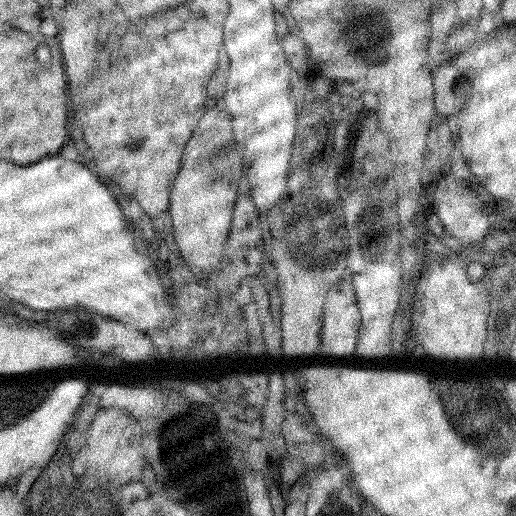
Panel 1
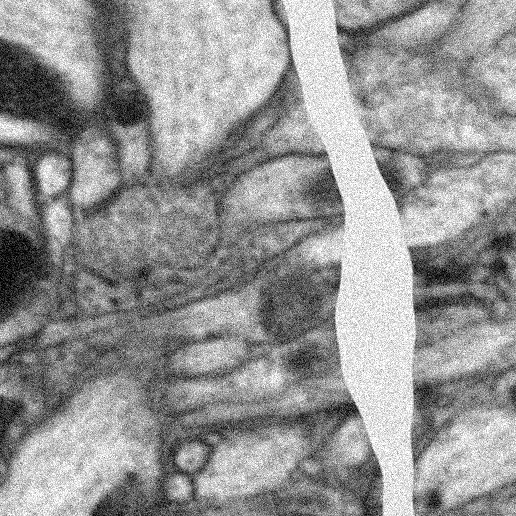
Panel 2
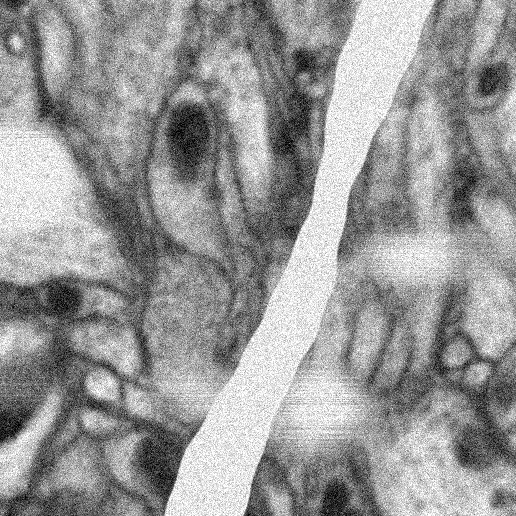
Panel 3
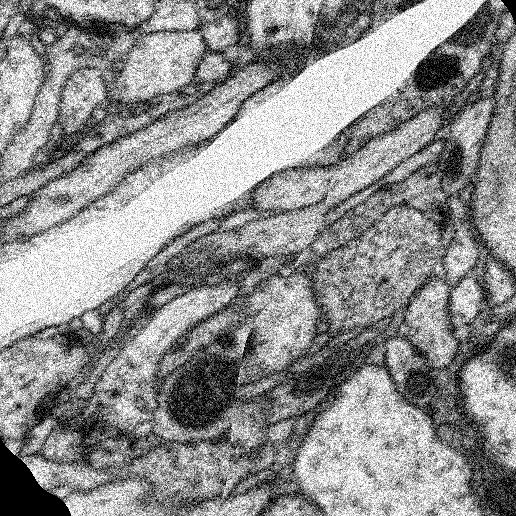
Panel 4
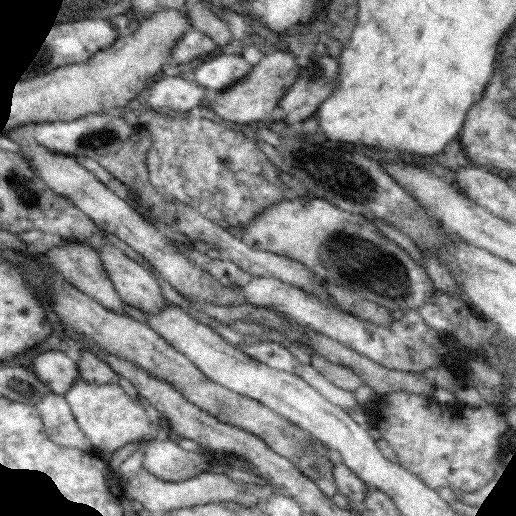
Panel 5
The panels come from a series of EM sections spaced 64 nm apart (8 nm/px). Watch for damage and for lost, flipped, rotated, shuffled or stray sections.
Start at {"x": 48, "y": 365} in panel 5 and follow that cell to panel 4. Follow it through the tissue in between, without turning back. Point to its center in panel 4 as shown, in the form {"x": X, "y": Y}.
{"x": 223, "y": 32}

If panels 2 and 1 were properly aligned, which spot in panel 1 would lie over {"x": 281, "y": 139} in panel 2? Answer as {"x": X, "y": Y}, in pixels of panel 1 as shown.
{"x": 153, "y": 196}

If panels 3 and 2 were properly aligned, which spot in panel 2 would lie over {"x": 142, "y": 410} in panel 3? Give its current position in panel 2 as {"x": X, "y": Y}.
{"x": 50, "y": 223}

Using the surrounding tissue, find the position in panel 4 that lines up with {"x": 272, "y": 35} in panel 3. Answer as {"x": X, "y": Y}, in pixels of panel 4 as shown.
{"x": 67, "y": 380}

